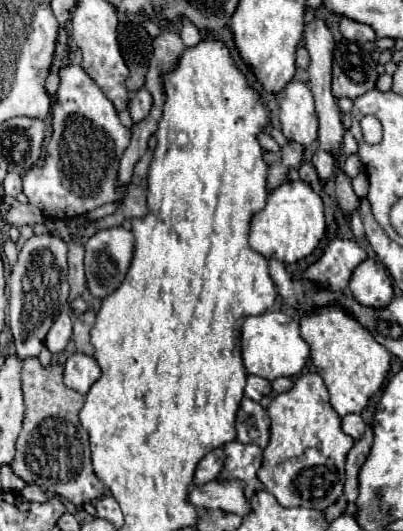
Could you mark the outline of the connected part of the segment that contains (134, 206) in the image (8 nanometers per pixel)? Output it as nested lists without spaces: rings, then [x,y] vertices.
[[[149,149],[149,151],[139,159],[139,163],[135,165],[135,171],[133,171],[133,177],[131,177],[129,189],[127,189],[127,195],[123,197],[121,207],[119,207],[113,215],[103,217],[103,219],[99,219],[99,221],[93,221],[91,227],[87,227],[87,229],[79,229],[77,221],[69,221],[73,233],[79,235],[79,237],[91,237],[91,235],[93,235],[95,231],[99,231],[99,229],[117,227],[117,225],[121,225],[125,219],[135,219],[135,217],[147,215],[147,199],[145,199],[145,193],[147,193],[147,171],[149,171],[151,159],[153,159],[153,151]]]

